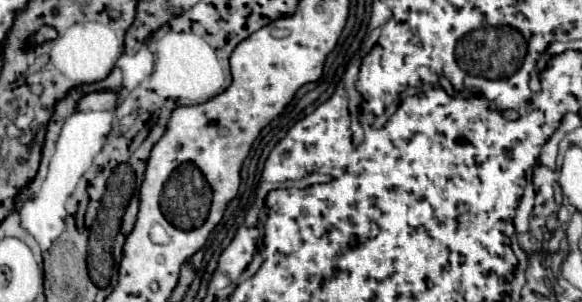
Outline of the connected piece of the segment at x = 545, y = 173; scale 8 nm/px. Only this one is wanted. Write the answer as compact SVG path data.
M557 159L557 167L554 170L540 164L537 165L533 171L533 184L535 186L536 191L549 192L550 190L550 192L554 192L554 185L555 183L558 183L559 180L560 169L561 169L561 165L558 165L558 159Z

